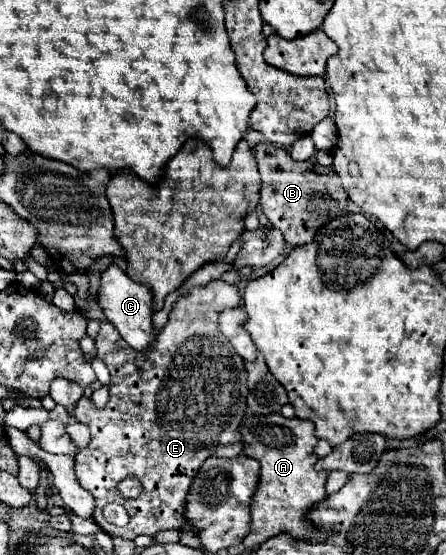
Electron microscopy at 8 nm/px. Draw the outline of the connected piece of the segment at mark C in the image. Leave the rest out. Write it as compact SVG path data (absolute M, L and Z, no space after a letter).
M108 265L102 271L98 285L98 305L106 315L106 319L118 329L118 333L130 347L144 351L156 339L156 331L152 329L154 311L152 311L150 289L144 285L136 285L118 265Z

